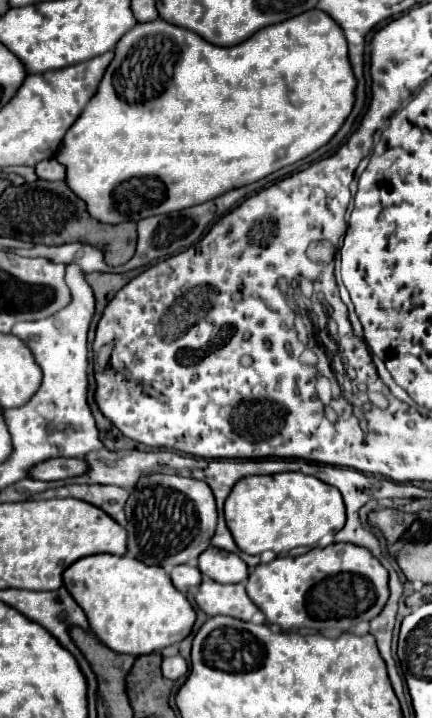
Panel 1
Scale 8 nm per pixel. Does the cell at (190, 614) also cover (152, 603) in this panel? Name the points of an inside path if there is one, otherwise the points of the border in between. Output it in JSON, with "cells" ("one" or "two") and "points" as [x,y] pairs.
{"cells":"one","points":[[183,617]]}

